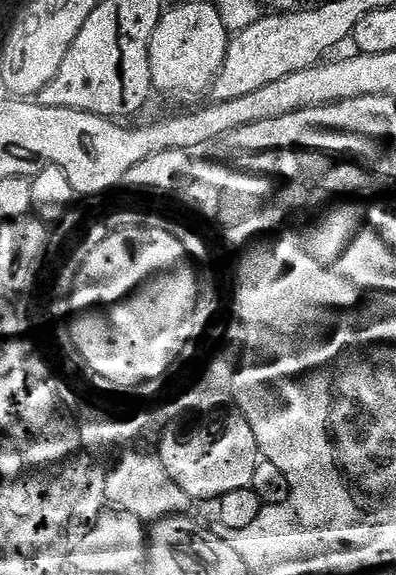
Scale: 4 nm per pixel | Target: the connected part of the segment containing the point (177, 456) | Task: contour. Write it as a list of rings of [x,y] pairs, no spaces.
[[[232,404],[229,405],[215,406],[186,437],[181,433],[176,433],[176,428],[173,427],[167,428],[161,434],[159,456],[163,467],[167,471],[167,475],[171,475],[171,479],[175,479],[175,483],[179,487],[183,487],[183,491],[187,491],[187,495],[194,502],[216,502],[223,495],[227,495],[227,491],[250,488],[255,479],[255,467],[259,460],[255,431],[251,431],[251,423],[247,423],[243,411]]]

